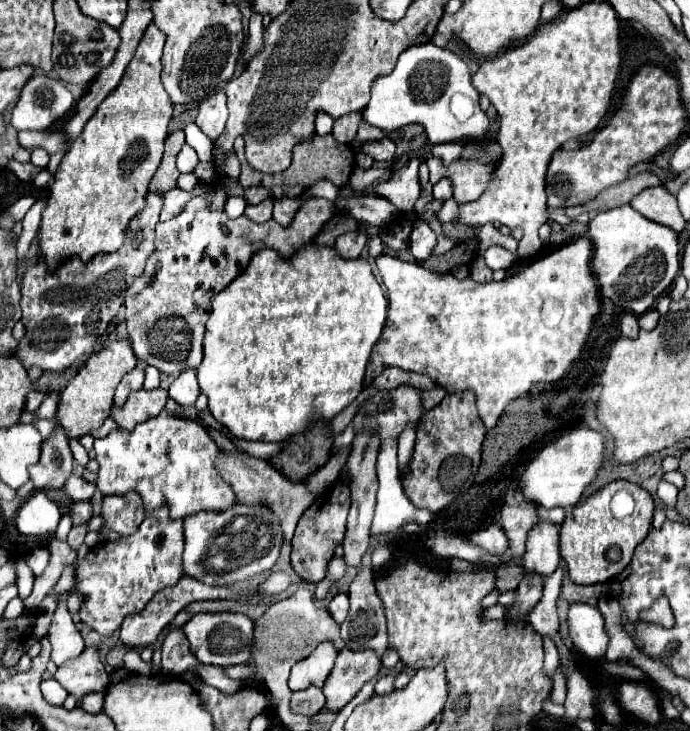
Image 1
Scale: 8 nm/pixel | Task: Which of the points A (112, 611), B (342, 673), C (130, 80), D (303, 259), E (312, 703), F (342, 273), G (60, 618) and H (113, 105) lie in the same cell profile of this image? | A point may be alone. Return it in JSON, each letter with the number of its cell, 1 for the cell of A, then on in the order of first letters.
{"A":1,"B":2,"C":3,"D":4,"E":5,"F":4,"G":6,"H":3}

